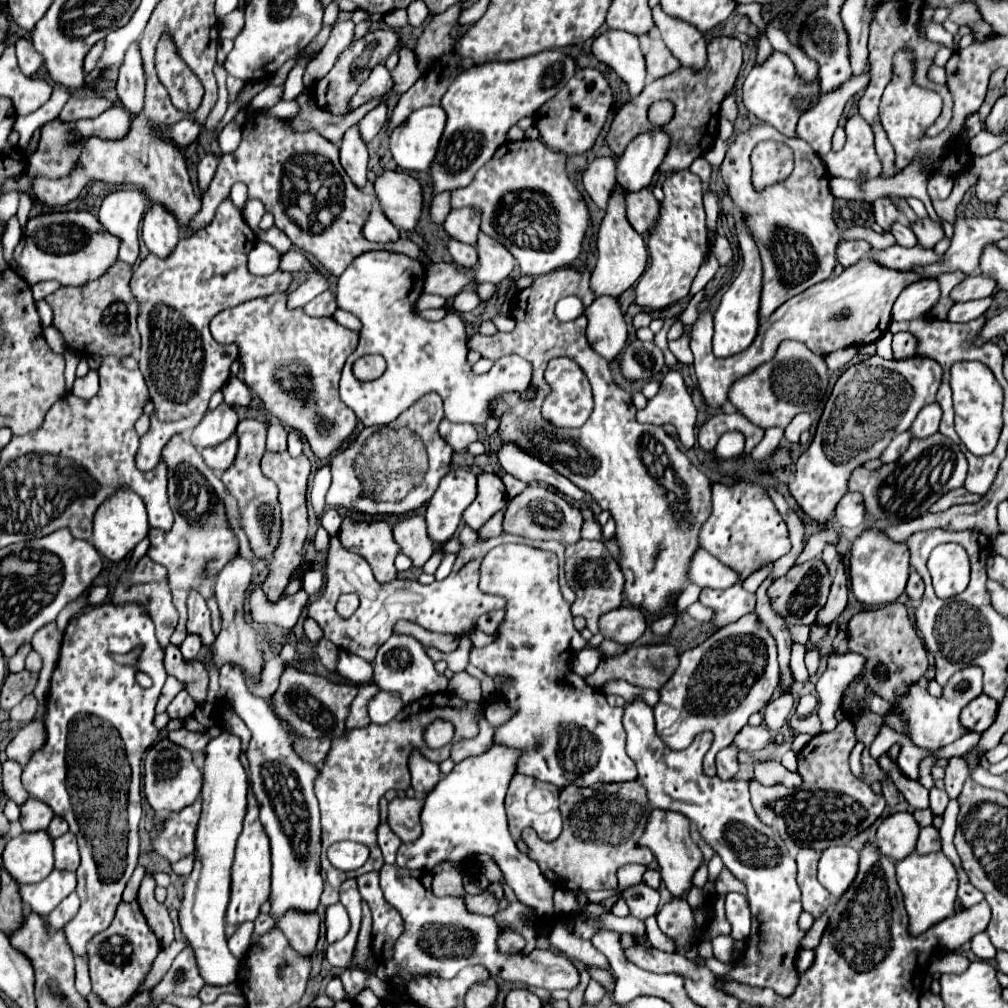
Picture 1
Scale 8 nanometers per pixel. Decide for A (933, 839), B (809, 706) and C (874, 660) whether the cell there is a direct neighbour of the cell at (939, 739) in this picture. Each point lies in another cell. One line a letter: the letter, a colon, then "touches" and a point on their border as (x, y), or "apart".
A: apart
B: apart
C: touches (906, 694)

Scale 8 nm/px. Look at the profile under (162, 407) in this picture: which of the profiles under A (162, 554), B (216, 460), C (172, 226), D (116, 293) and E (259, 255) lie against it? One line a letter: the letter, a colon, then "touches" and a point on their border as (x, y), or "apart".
A: touches (168, 441)
B: apart
C: touches (165, 256)
D: touches (137, 310)
E: touches (247, 261)

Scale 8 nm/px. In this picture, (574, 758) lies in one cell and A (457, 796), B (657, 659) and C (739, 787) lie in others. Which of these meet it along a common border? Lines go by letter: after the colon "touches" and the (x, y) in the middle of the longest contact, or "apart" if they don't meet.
A: touches (514, 748)
B: touches (590, 685)
C: touches (625, 744)

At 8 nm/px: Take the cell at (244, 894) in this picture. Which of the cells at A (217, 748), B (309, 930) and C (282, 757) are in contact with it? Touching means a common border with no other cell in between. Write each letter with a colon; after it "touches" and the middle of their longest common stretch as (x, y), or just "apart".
A: touches (233, 857)
B: apart
C: touches (269, 841)

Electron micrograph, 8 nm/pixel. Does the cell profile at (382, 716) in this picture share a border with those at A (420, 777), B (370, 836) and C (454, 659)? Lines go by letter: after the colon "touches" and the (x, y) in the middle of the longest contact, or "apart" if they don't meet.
A: apart
B: touches (389, 720)
C: apart

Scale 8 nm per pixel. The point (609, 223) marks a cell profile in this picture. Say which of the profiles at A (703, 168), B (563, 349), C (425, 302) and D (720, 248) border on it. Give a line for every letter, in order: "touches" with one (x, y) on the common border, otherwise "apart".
A: apart
B: touches (589, 284)
C: apart
D: apart

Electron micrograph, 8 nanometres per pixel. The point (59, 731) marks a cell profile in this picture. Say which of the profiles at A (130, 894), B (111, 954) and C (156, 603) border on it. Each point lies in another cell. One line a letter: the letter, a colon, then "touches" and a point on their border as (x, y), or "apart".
A: touches (127, 882)
B: touches (103, 930)
C: touches (148, 616)

